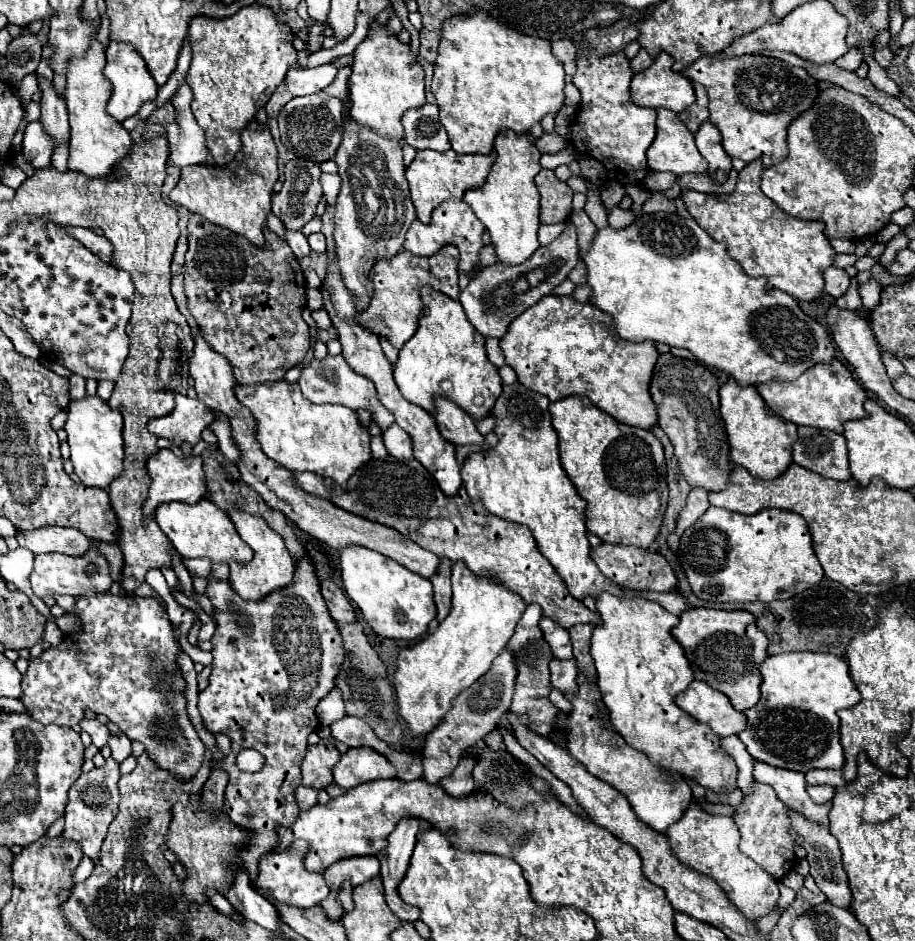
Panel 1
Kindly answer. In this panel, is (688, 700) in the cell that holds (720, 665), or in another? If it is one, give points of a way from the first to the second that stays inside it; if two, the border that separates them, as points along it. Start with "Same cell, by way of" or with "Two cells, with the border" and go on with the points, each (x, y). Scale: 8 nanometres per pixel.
Two cells, with the border (695, 679), (706, 682), (714, 690), (725, 694), (738, 712), (745, 713)

